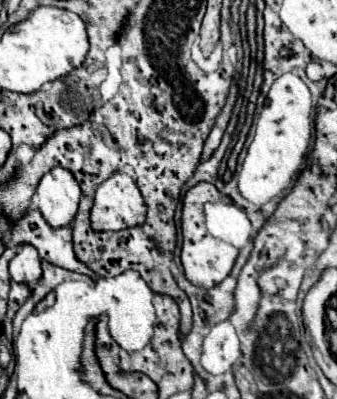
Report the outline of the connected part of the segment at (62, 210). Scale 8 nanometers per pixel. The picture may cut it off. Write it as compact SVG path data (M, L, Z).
M56 166L38 184L38 210L52 228L72 226L80 202L80 186L74 176Z

